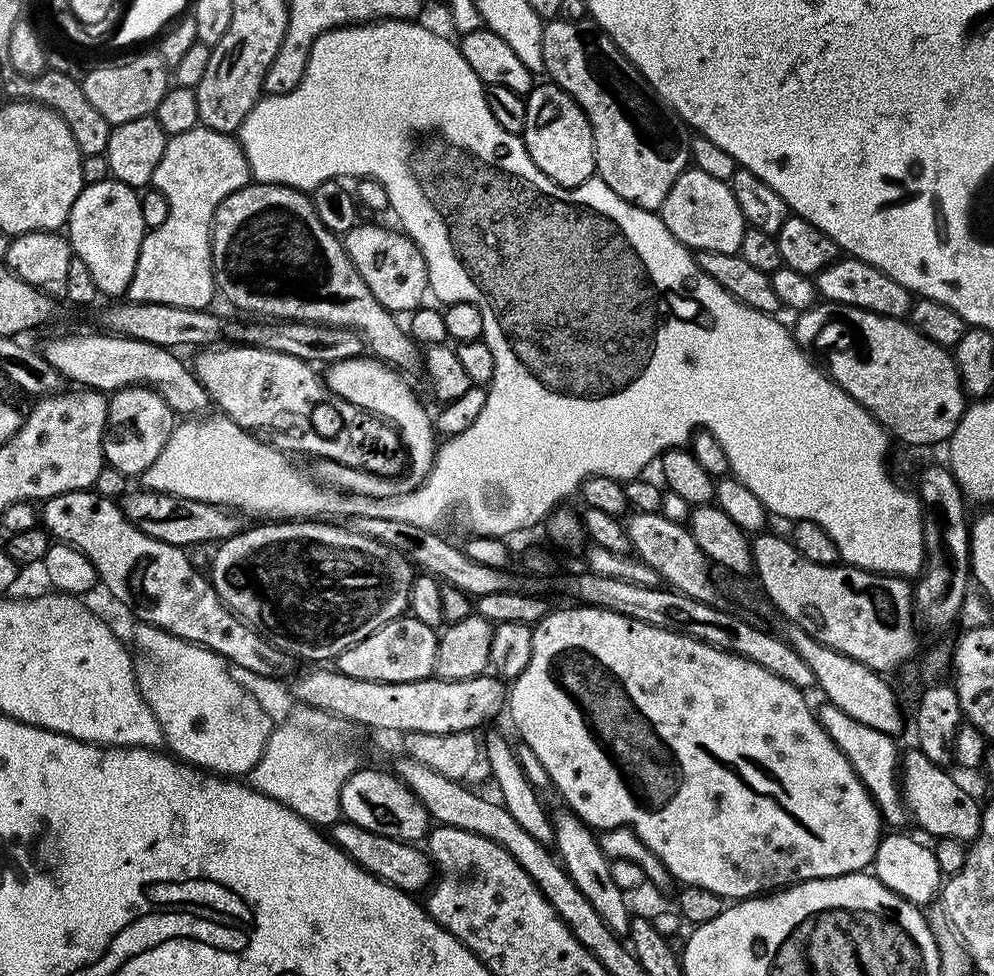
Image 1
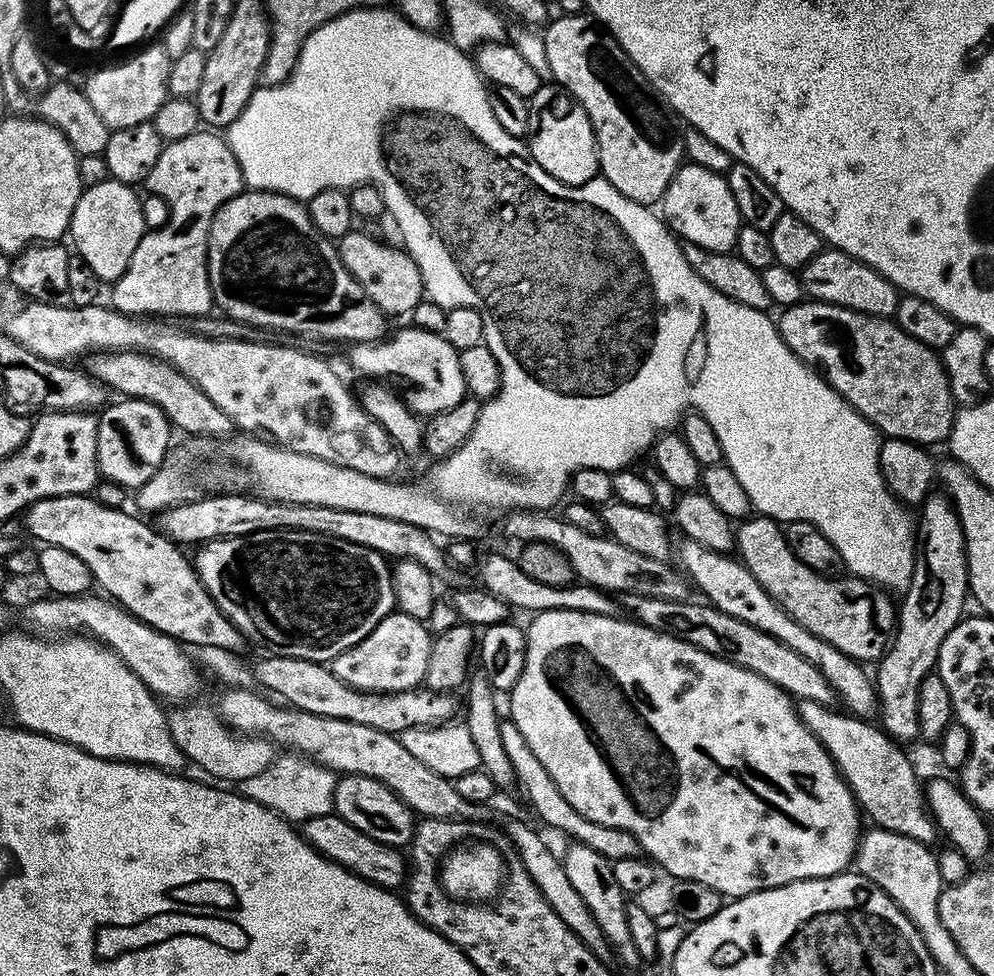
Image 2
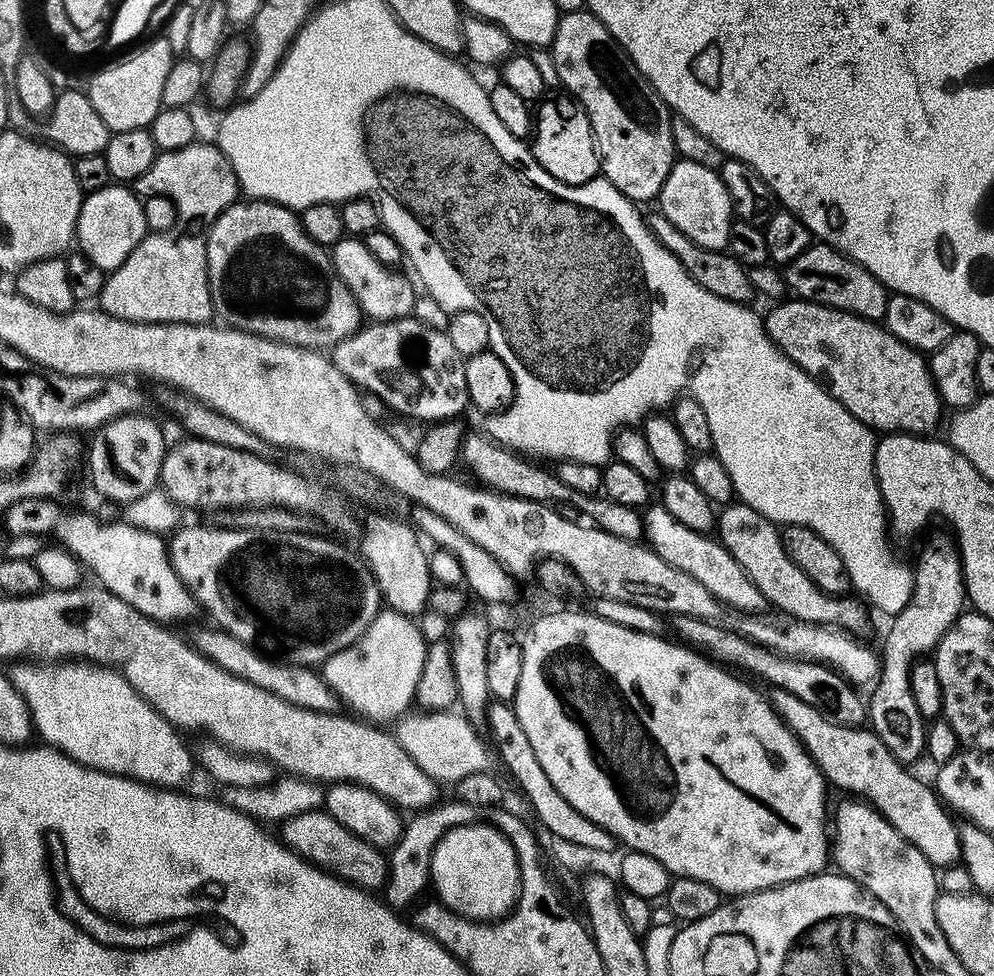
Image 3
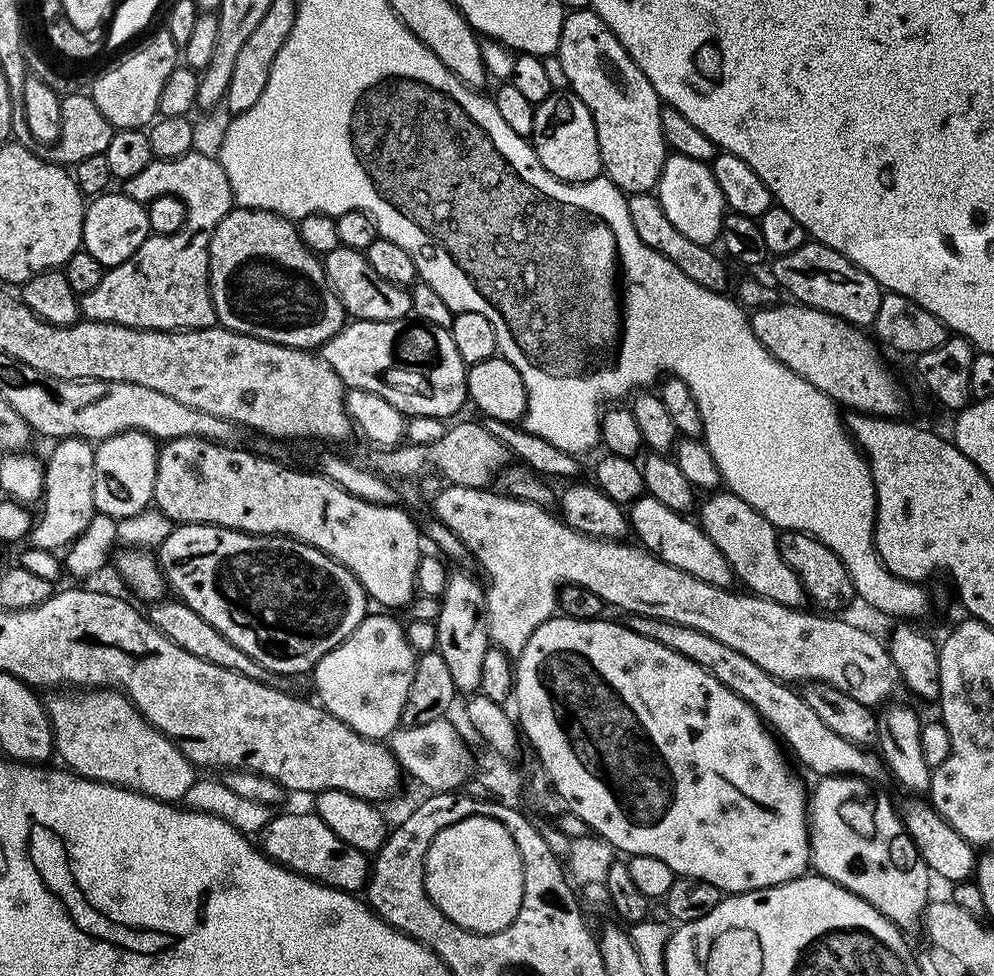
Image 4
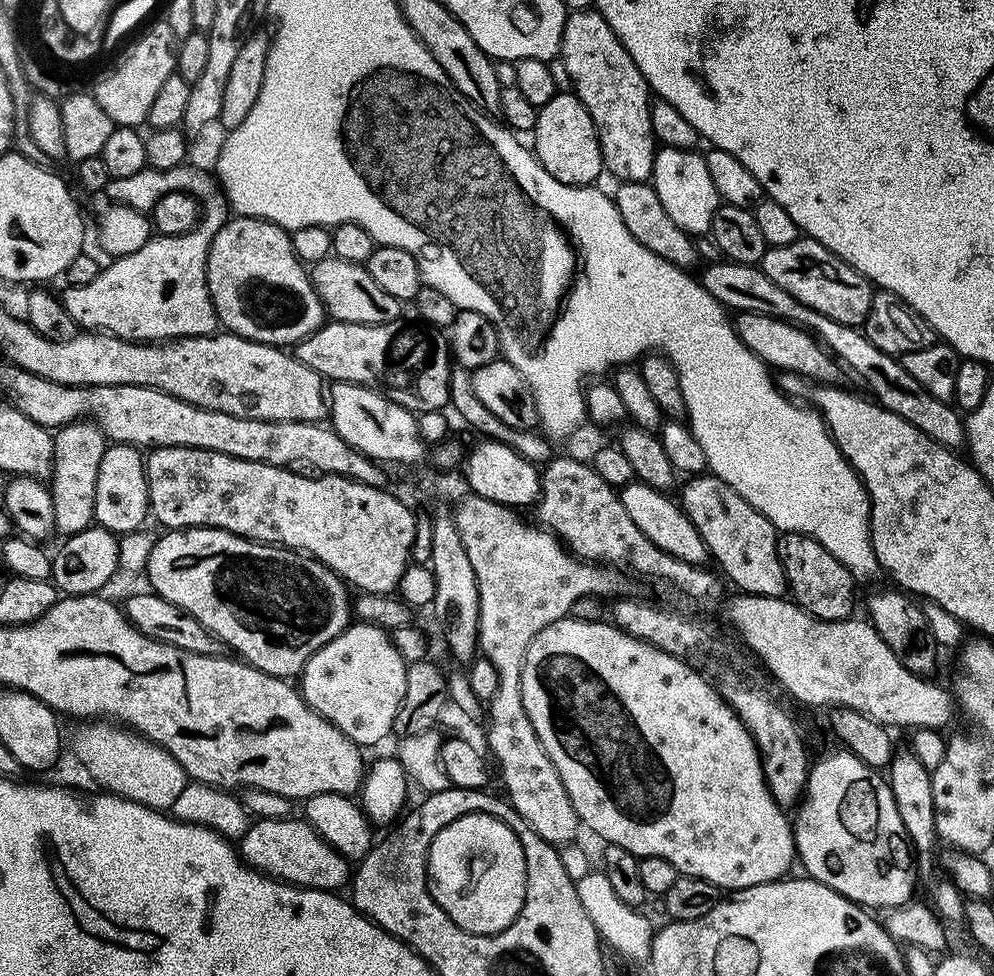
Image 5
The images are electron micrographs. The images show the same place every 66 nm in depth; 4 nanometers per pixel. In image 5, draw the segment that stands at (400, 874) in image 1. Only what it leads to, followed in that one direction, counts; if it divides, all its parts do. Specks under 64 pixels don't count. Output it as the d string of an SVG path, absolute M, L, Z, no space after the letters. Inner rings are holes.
M303 818L253 819L238 841L238 851L241 860L255 872L283 880L285 884L295 884L297 888L336 892L350 880L350 861L327 844Z

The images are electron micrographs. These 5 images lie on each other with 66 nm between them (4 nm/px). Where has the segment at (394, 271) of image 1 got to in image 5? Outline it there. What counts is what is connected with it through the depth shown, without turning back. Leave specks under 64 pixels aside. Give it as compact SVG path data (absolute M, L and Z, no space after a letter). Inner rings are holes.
M333 254L311 265L310 275L312 285L324 301L327 315L332 320L341 320L347 324L395 324L401 319L402 301L386 294L386 290L382 290L382 286L370 278L364 264L346 262Z

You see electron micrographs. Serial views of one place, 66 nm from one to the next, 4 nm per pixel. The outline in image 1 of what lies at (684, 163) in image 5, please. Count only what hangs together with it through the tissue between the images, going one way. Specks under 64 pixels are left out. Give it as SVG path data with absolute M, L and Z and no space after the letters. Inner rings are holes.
M694 166L685 170L674 186L670 186L670 194L666 194L658 215L677 242L690 250L722 254L740 251L746 225L738 202L734 202L731 187L718 178L710 178L710 174L702 174L702 170Z

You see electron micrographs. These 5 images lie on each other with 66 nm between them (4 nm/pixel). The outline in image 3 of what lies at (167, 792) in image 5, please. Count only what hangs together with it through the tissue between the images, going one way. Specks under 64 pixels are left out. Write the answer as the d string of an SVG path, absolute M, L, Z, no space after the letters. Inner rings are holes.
M16 662L7 669L14 690L22 694L32 715L32 727L43 743L57 748L72 760L100 772L130 777L156 787L173 790L182 785L196 770L196 760L186 746L179 729L158 714L143 696L137 694L117 669L81 662Z

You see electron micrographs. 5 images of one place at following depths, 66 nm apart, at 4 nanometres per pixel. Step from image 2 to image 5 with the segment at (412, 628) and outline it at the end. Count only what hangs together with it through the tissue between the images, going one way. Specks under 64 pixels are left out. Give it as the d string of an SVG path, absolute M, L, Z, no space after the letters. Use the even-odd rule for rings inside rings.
M352 622L349 623L342 634L338 634L330 642L326 642L326 646L322 646L322 650L315 652L304 664L304 670L298 677L298 691L300 695L304 697L304 701L307 702L316 713L322 718L329 720L338 730L342 730L342 734L346 734L346 738L350 738L354 743L361 746L380 744L384 739L389 739L389 737L392 736L394 718L398 714L398 710L402 706L402 698L406 694L406 670L408 669L408 665L409 664L402 658L402 654L398 654L391 635L389 635L385 629L374 624Z

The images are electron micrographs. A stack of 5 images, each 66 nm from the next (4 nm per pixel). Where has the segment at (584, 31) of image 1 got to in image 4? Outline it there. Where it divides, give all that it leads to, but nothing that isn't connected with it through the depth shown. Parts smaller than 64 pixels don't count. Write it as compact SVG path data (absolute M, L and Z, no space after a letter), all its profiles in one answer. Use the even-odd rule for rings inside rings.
M591 10L569 11L562 22L560 44L555 55L560 57L568 79L568 88L590 110L594 118L594 126L598 134L598 150L600 151L600 167L603 175L611 180L621 192L652 192L662 174L664 161L670 155L670 149L664 143L662 134L662 101L650 86L646 74L638 70L638 66L630 58L628 51L618 42L618 38L606 26L606 22Z

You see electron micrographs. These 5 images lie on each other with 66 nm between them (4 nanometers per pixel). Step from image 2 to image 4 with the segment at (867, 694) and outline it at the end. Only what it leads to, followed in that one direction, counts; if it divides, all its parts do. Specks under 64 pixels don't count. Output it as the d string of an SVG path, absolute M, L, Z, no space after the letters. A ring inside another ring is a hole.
M647 494L639 496L627 509L626 515L631 535L637 536L635 539L645 552L651 552L656 559L686 574L694 574L694 578L702 578L702 582L710 582L719 588L733 587L734 577L730 562L726 562L722 550L718 550L718 546L710 542L710 538L695 519L689 518L685 513L670 510L670 506L662 506L658 498Z

